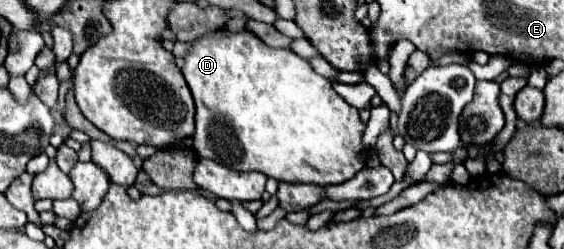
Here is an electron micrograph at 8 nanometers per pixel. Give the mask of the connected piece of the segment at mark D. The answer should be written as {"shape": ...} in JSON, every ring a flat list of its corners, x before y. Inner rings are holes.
{"shape":[[220,26,218,30,206,32,200,38,196,38,194,42,190,42,190,48,184,56,184,66,182,66,182,74,186,78,186,84,194,96,196,102,196,132,194,132,194,152,200,158,208,158,214,162,220,162,232,170,256,170,262,172,266,176,276,178,278,182,306,182,306,184,318,184,318,186,330,186,330,184,342,184,346,180,350,180,358,170,362,170,364,160,368,156,368,152,362,146,362,132,364,132,364,124,358,116,358,110,352,108,344,98,340,98,334,88,332,82,320,74,314,72,314,68,310,66,308,60,300,58,298,54,294,54,292,50,286,48,268,48,256,34,252,34,250,30,240,30,240,32,226,32,226,26]]}

